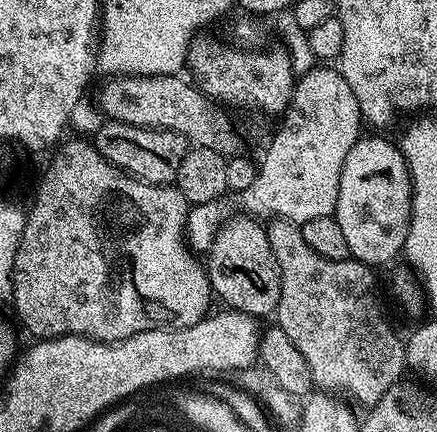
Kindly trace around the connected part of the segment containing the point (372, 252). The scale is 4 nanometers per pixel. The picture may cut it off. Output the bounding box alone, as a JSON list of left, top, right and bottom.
[334,134,412,264]

